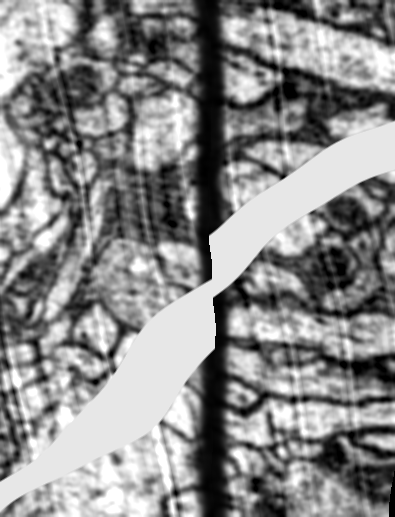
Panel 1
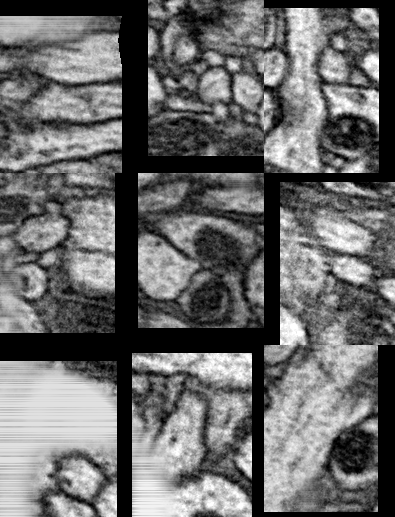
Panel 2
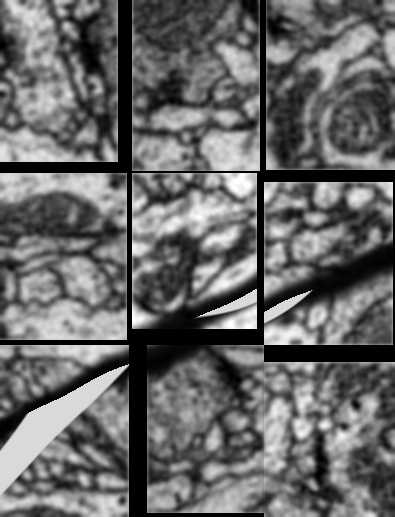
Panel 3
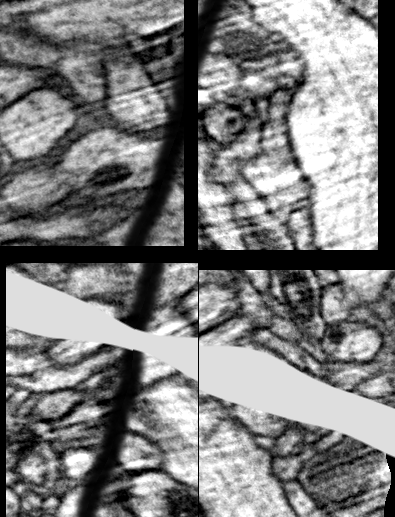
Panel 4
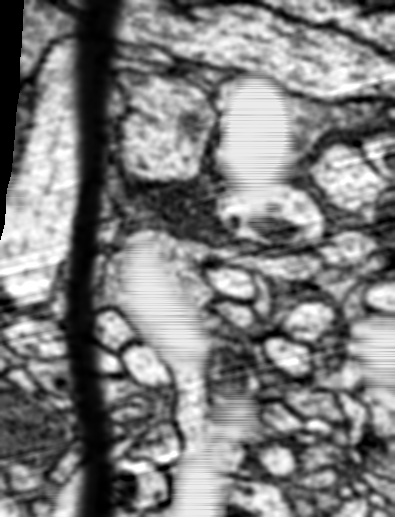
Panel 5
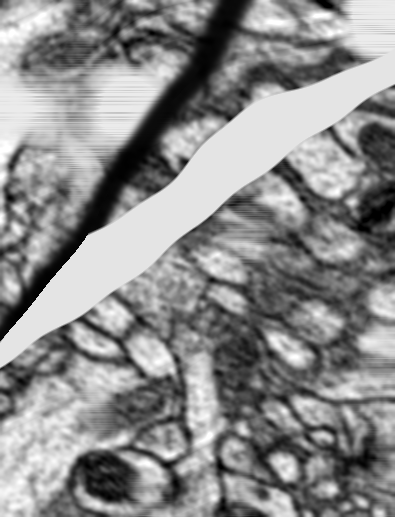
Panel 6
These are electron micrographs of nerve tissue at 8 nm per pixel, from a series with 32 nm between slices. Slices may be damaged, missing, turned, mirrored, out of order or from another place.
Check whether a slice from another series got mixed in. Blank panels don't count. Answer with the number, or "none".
3

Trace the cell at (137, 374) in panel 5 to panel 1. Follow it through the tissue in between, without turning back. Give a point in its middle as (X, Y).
(181, 406)

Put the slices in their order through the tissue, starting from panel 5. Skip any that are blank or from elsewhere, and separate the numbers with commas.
5, 6, 2, 4, 1

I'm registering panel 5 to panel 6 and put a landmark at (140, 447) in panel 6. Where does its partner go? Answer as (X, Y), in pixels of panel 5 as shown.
(136, 454)

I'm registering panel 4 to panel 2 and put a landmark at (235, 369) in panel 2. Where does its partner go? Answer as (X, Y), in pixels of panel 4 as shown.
(69, 28)

